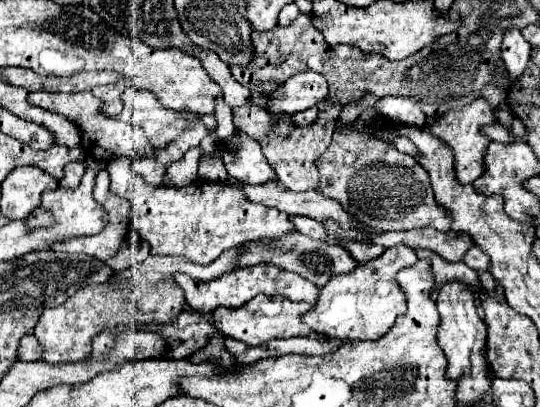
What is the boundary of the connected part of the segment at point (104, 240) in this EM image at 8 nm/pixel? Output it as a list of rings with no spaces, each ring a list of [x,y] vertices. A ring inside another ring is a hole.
[[[101,169],[97,173],[97,185],[95,185],[95,199],[105,207],[109,213],[107,227],[93,237],[75,237],[71,241],[63,241],[53,245],[55,251],[67,251],[67,253],[83,253],[91,255],[99,261],[109,261],[125,243],[127,233],[131,229],[131,205],[127,199],[121,199],[109,191],[109,173],[107,169]]]

